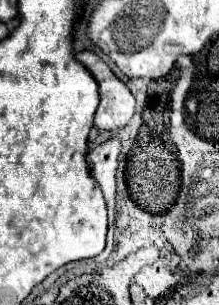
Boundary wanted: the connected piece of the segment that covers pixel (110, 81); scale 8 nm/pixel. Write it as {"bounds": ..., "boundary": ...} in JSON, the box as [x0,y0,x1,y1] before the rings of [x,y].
{"bounds":[76,51,136,131],"boundary":[[[94,51],[76,53],[76,59],[90,69],[90,73],[96,77],[96,81],[100,85],[102,99],[100,99],[98,111],[94,115],[94,125],[102,131],[104,129],[112,131],[112,129],[124,127],[132,119],[134,105],[136,105],[136,99],[130,93],[130,89],[126,87],[126,83],[122,83]]]}

